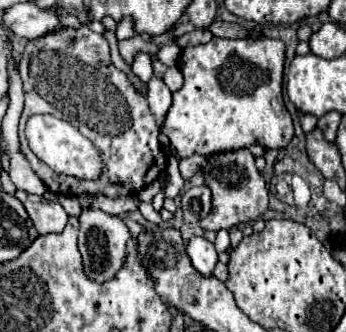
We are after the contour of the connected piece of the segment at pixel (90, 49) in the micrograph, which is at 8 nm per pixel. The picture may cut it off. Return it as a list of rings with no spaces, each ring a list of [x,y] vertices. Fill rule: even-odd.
[[[87,25],[79,29],[61,27],[31,39],[19,61],[23,79],[25,107],[19,121],[21,151],[29,159],[33,171],[53,193],[79,195],[95,193],[107,197],[133,195],[145,185],[151,185],[167,167],[167,155],[159,143],[159,127],[149,111],[147,99],[137,95],[127,75],[119,71],[109,59],[109,43],[103,35],[93,33]],[[35,113],[51,113],[69,121],[83,137],[87,137],[103,159],[99,179],[75,179],[55,173],[29,149],[25,137],[25,123]]]

